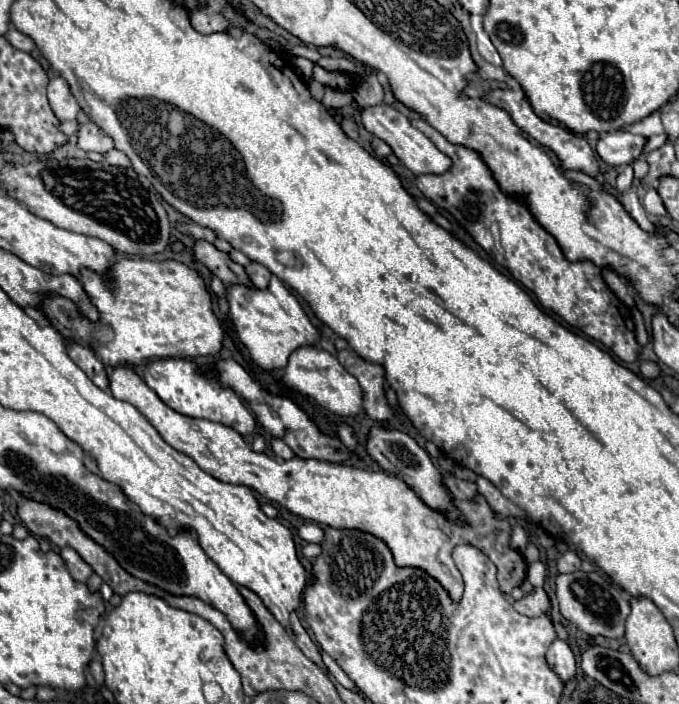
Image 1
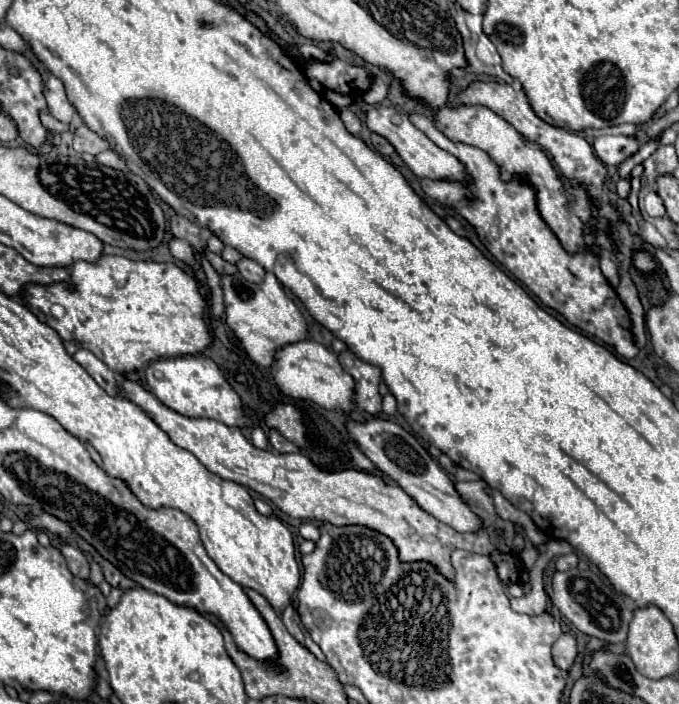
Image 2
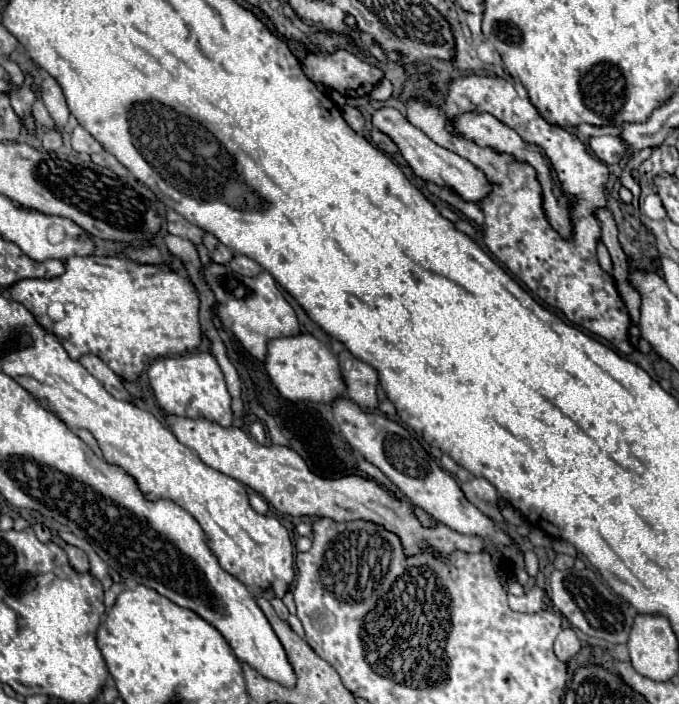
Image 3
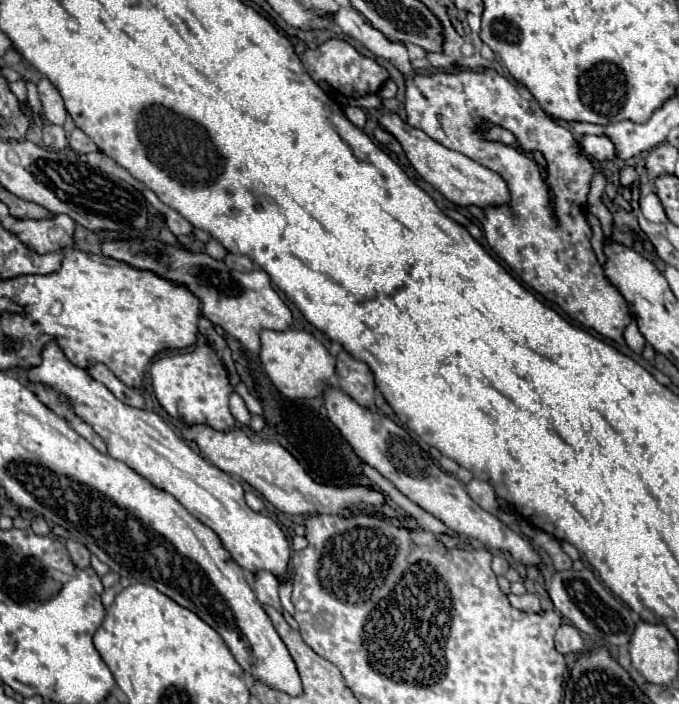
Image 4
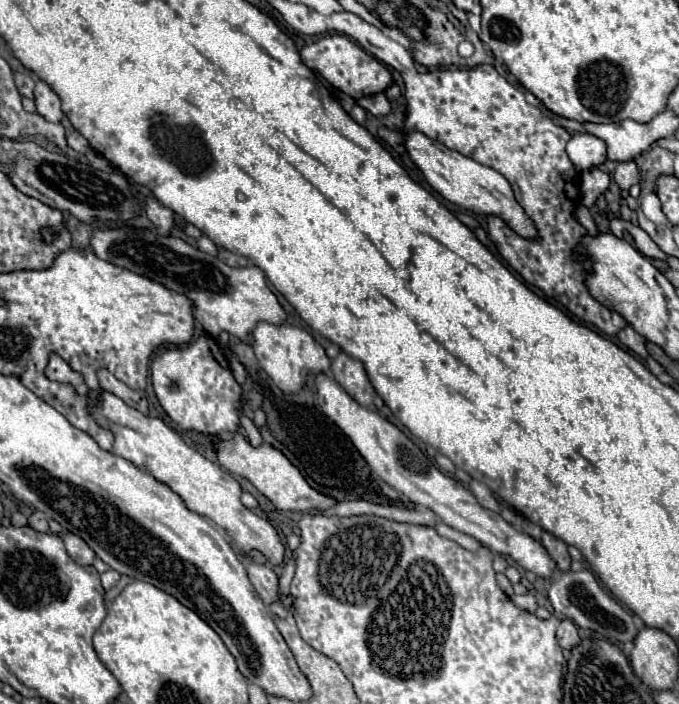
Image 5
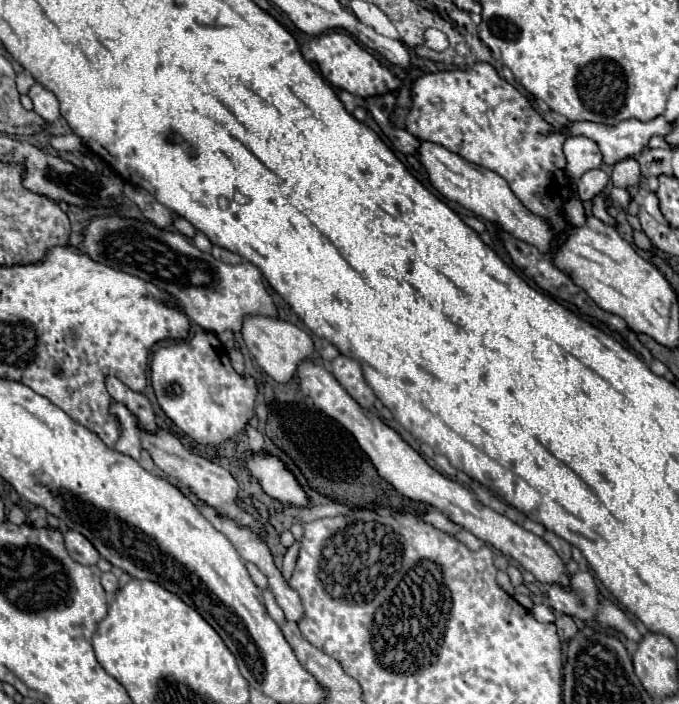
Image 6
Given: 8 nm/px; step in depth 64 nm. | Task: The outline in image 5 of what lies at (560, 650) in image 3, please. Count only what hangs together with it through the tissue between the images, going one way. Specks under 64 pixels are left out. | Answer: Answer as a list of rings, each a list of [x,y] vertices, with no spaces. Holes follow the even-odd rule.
[[[562,620],[560,622],[556,638],[558,638],[560,648],[564,648],[564,650],[572,650],[572,648],[580,646],[580,642],[582,642],[580,636],[578,636],[578,628],[570,620]]]

